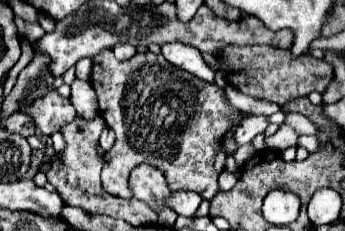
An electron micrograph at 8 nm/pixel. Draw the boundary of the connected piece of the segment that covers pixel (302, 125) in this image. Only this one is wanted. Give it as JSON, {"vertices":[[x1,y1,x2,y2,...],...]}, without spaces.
{"vertices":[[286,113,284,123,290,125,298,135,314,135,316,133,316,125,300,113]]}

